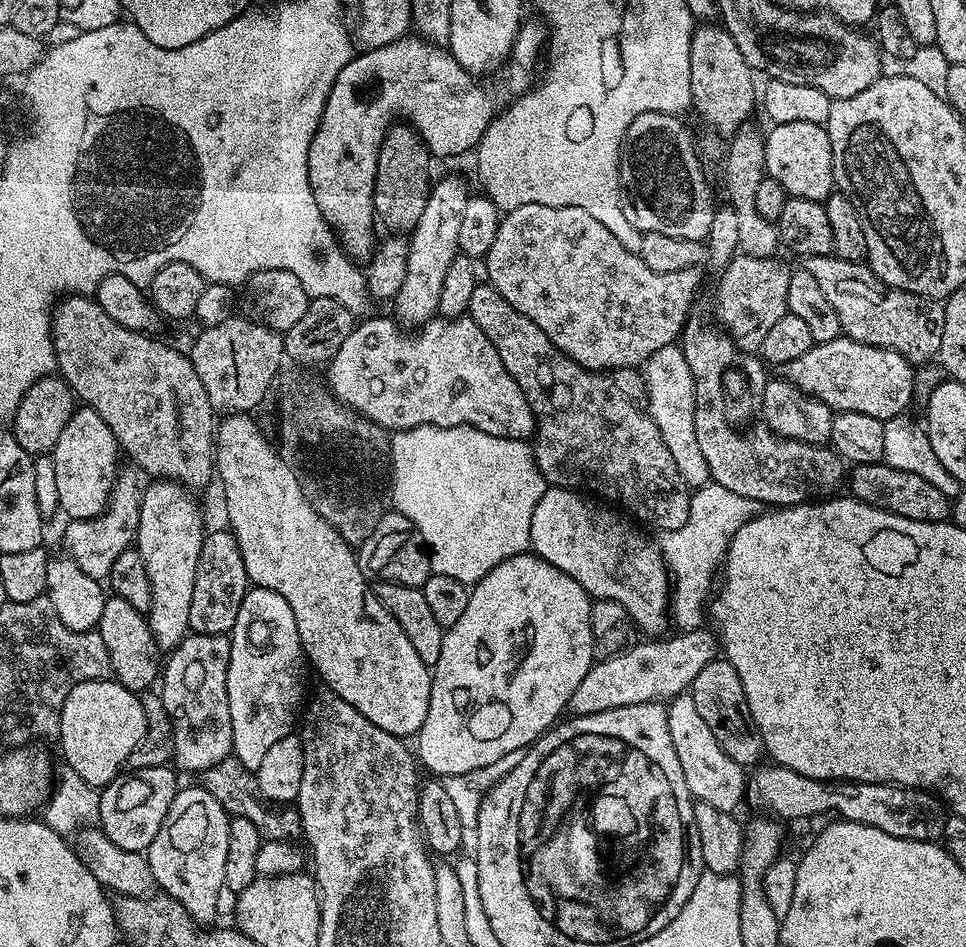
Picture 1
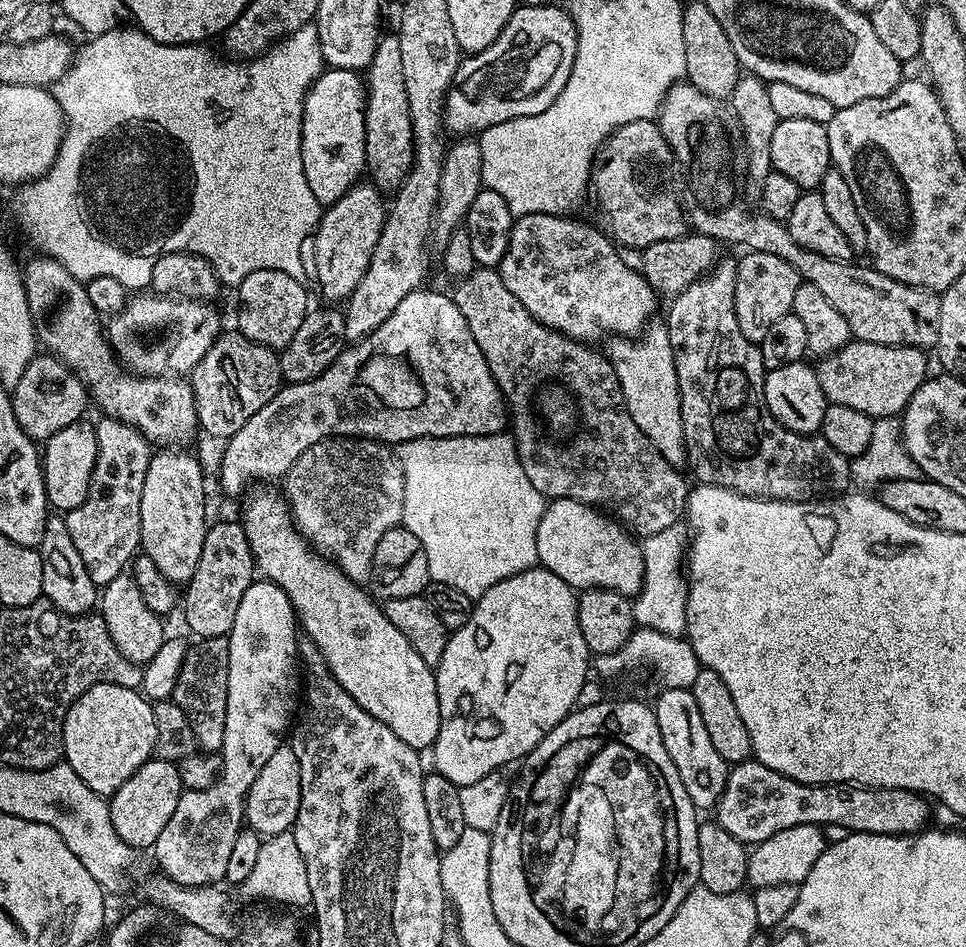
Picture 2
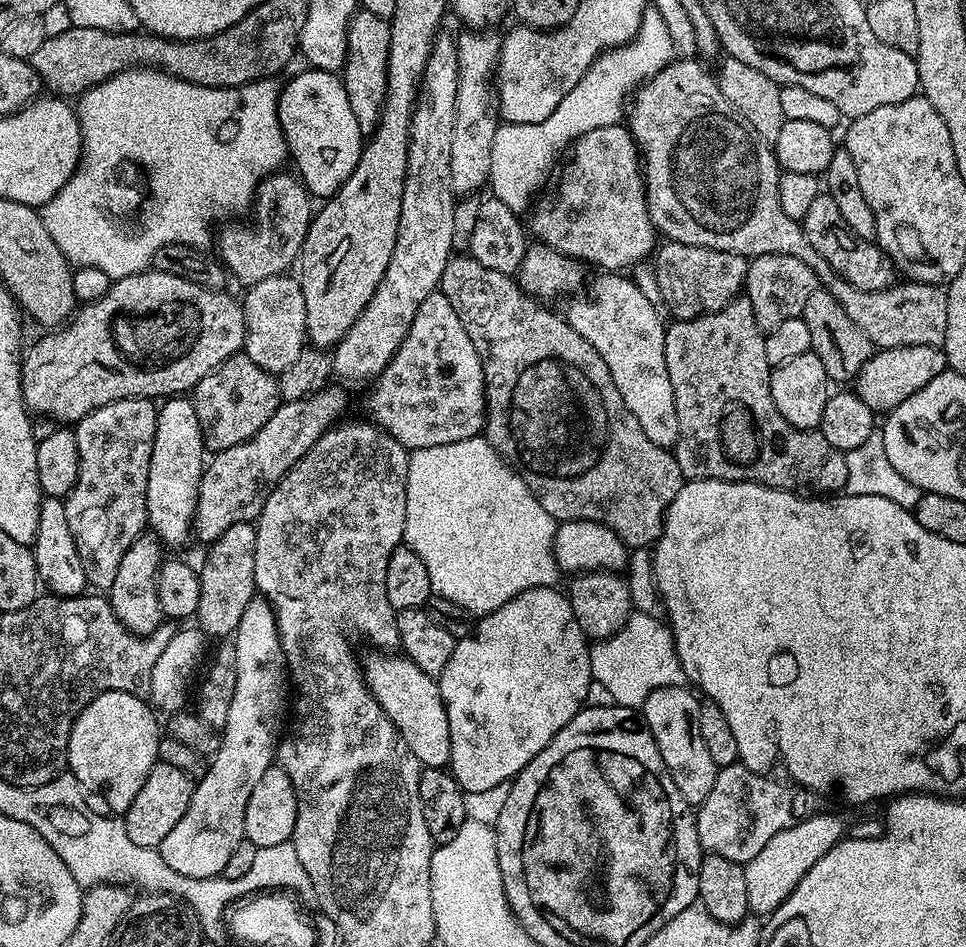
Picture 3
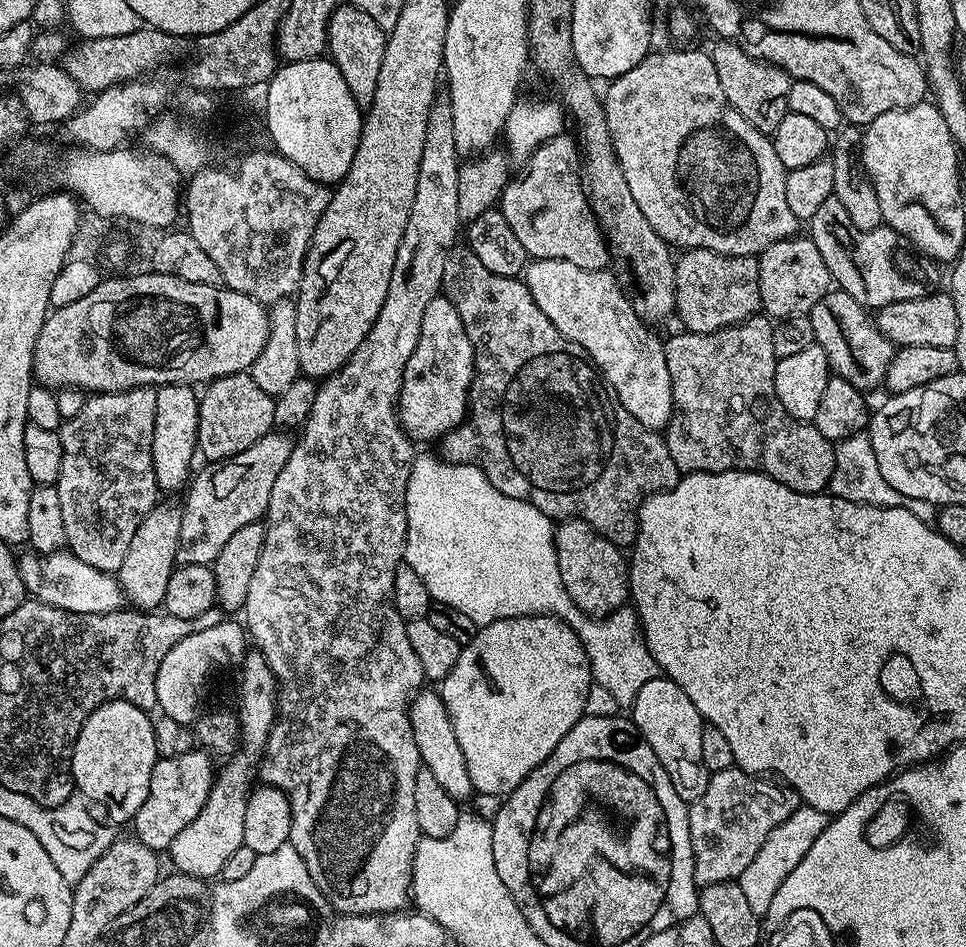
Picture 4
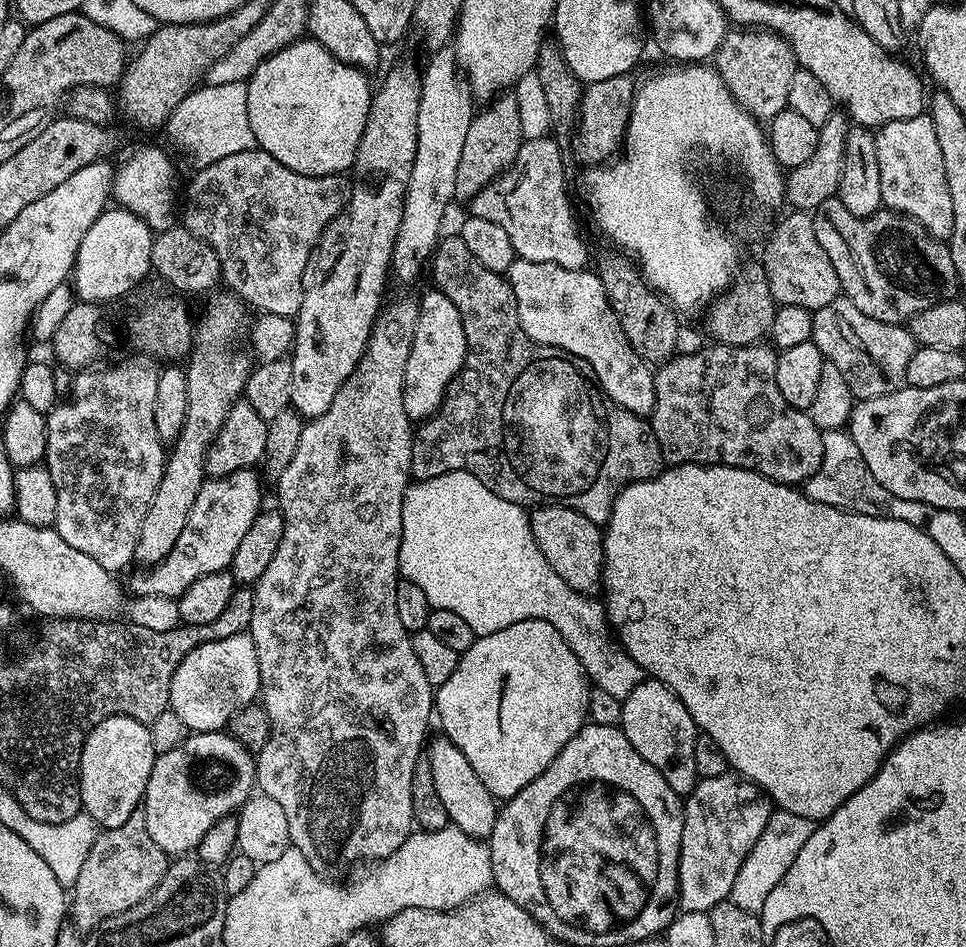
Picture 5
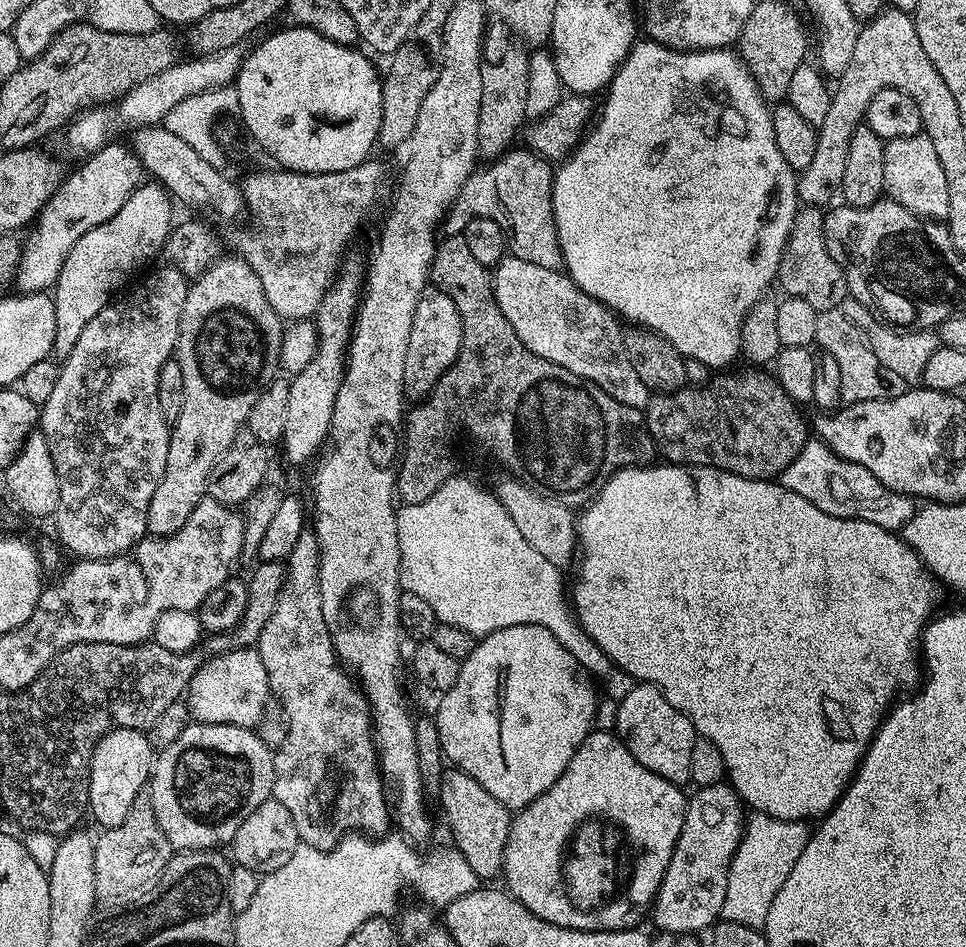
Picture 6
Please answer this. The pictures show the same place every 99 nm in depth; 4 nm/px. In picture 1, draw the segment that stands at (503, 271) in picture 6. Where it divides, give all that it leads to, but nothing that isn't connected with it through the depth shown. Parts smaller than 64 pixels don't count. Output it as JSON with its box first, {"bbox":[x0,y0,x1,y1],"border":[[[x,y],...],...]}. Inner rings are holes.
{"bbox":[642,343,709,490],"border":[[[679,343],[668,344],[655,352],[642,366],[642,375],[646,393],[646,411],[658,426],[662,442],[666,442],[666,450],[670,450],[670,458],[674,458],[674,466],[678,466],[678,474],[692,490],[709,483],[706,458],[698,447],[698,434],[694,434],[696,409],[694,378],[690,374],[690,366],[684,357],[683,347]]]}

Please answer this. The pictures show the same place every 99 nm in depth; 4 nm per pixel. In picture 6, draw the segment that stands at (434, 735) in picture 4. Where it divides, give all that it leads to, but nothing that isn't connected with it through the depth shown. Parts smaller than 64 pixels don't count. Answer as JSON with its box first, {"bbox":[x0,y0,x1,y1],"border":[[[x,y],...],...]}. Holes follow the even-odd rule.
{"bbox":[438,768,513,882],"border":[[[452,768],[445,771],[440,777],[438,793],[440,808],[452,827],[451,843],[460,851],[462,858],[470,862],[470,870],[481,881],[488,882],[491,876],[499,877],[504,866],[504,851],[506,838],[510,834],[513,813],[494,794],[486,794],[470,774],[461,768]]]}

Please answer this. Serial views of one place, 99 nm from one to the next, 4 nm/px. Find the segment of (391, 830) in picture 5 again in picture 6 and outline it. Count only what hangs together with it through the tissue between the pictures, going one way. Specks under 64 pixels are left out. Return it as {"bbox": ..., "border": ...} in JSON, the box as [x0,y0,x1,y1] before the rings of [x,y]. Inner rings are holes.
{"bbox":[255,530,390,850],"border":[[[305,530],[294,542],[294,548],[290,550],[286,557],[286,571],[284,573],[284,585],[280,588],[280,593],[276,599],[274,610],[270,618],[260,631],[260,637],[255,642],[256,653],[260,655],[260,664],[266,666],[266,678],[268,679],[268,691],[274,699],[281,704],[288,722],[288,733],[282,744],[272,753],[272,766],[274,780],[272,782],[271,799],[282,802],[286,810],[290,810],[290,818],[294,818],[294,826],[298,826],[301,844],[309,844],[321,850],[327,850],[349,834],[367,834],[373,838],[387,833],[390,828],[390,796],[386,791],[384,777],[380,775],[378,763],[378,749],[372,730],[372,713],[368,707],[368,699],[364,697],[359,687],[354,686],[354,680],[346,671],[336,651],[332,645],[330,634],[326,630],[326,622],[322,618],[322,602],[320,601],[320,551],[316,541],[315,531]]]}

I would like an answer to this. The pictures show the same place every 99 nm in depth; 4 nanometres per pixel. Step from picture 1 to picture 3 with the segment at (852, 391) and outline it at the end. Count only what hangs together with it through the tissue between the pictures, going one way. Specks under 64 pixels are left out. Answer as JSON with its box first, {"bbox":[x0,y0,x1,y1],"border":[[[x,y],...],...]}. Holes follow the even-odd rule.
{"bbox":[854,346,948,414],"border":[[[898,346],[879,349],[862,366],[854,381],[854,391],[870,410],[877,414],[893,412],[910,394],[922,390],[926,382],[938,378],[948,368],[948,355],[943,347],[934,346]]]}

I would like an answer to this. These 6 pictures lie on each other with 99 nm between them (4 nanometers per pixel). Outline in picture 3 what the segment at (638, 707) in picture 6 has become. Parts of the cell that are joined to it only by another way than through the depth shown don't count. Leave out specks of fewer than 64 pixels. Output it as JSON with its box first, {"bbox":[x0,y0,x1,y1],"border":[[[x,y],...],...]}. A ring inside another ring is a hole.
{"bbox":[642,686,718,806],"border":[[[666,686],[662,690],[654,690],[650,698],[646,698],[642,719],[658,746],[658,754],[662,754],[662,762],[666,762],[670,778],[674,778],[674,786],[678,786],[678,794],[682,794],[688,804],[698,806],[706,802],[706,794],[710,794],[710,789],[714,787],[718,769],[714,758],[710,758],[710,753],[706,751],[702,734],[698,734],[701,701],[696,700],[695,695],[697,693],[688,686]]]}

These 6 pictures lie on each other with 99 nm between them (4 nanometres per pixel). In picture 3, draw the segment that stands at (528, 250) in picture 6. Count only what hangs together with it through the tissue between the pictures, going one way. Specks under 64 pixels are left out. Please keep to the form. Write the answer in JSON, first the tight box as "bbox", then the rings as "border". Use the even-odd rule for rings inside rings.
{"bbox":[526,123,658,274],"border":[[[623,123],[598,126],[598,130],[590,130],[576,139],[574,151],[576,156],[570,157],[568,161],[565,159],[564,169],[563,164],[559,169],[560,181],[557,182],[556,189],[549,196],[541,195],[535,201],[534,211],[526,220],[527,231],[532,236],[536,235],[533,237],[539,243],[549,244],[554,250],[589,265],[597,264],[600,270],[607,270],[612,274],[628,270],[624,268],[646,259],[647,256],[649,259],[657,247],[658,233],[648,213],[642,161],[632,133]]]}

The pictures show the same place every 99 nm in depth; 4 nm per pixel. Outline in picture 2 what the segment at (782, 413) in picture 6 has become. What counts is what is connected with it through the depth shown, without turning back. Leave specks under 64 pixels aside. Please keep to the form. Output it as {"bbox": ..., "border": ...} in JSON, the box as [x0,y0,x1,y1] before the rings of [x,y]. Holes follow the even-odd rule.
{"bbox":[668,259,852,502],"border":[[[717,259],[715,268],[700,280],[694,281],[686,290],[680,292],[671,301],[668,308],[668,337],[670,346],[674,350],[674,368],[678,374],[678,386],[680,387],[680,401],[682,402],[682,428],[684,441],[688,450],[687,467],[692,468],[695,478],[701,484],[717,484],[719,488],[729,488],[743,496],[756,496],[760,500],[789,500],[790,502],[815,501],[817,498],[832,498],[845,491],[844,487],[852,484],[852,469],[849,457],[838,454],[830,442],[826,442],[819,435],[791,432],[786,426],[779,424],[770,414],[770,410],[764,404],[764,373],[766,371],[762,362],[760,345],[757,341],[746,338],[742,334],[742,326],[738,326],[738,314],[736,313],[736,260]]]}

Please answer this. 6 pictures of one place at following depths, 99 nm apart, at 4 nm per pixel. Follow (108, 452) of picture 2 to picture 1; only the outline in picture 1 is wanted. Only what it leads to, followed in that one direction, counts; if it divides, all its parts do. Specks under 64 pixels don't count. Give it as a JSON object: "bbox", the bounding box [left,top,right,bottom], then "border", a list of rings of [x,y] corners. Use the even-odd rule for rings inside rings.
{"bbox":[63,471,142,578],"border":[[[117,471],[112,493],[108,495],[108,507],[99,516],[89,520],[68,520],[65,523],[63,551],[85,574],[97,578],[108,577],[110,566],[114,566],[118,554],[133,547],[140,517],[142,484],[136,481],[137,473],[132,472]]]}

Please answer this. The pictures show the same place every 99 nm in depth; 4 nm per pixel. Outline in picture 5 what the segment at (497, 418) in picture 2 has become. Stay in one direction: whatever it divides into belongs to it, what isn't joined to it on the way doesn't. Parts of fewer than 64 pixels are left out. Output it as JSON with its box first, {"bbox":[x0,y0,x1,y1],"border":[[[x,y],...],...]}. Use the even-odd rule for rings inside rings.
{"bbox":[131,290,468,598],"border":[[[439,290],[431,291],[419,297],[418,326],[414,326],[414,342],[410,346],[410,358],[406,358],[404,401],[406,402],[406,414],[414,422],[423,422],[440,409],[446,390],[463,368],[464,359],[468,353],[466,334],[462,330],[462,314],[458,314],[458,306],[454,306],[454,302],[450,302],[450,298],[446,298],[446,294],[442,294]],[[250,468],[230,476],[205,479],[198,490],[198,498],[194,498],[194,506],[190,506],[190,518],[186,518],[186,526],[182,526],[182,535],[174,542],[174,550],[147,570],[136,570],[140,572],[132,576],[131,595],[179,598],[190,582],[198,582],[198,578],[206,574],[231,569],[234,550],[238,550],[246,530],[250,530],[254,518],[262,510],[260,484],[261,477]]]}

